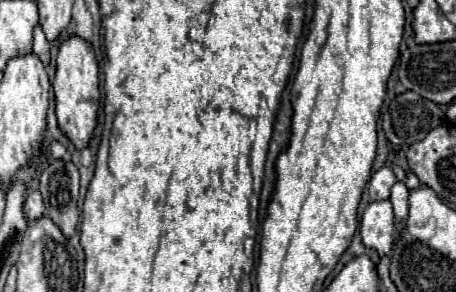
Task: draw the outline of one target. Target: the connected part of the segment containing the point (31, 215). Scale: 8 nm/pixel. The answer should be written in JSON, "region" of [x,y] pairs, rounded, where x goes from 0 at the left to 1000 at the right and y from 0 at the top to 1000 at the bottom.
{"region":[[[83,651],[61,664],[61,678],[53,692],[53,733],[61,753],[83,753],[96,740],[96,699],[92,699],[92,671]]]}

